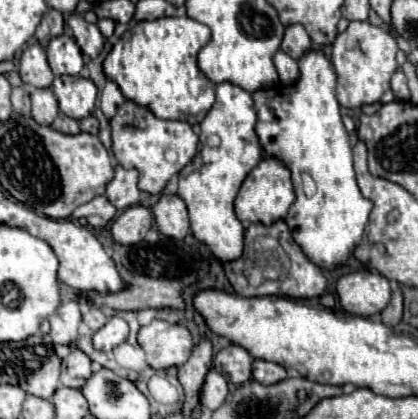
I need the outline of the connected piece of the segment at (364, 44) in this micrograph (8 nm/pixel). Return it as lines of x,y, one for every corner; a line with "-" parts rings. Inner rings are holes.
352,21
344,33
338,33
338,37
332,45
332,57
330,59
332,59
332,65
334,65
336,75
338,75
336,91
338,91
340,105
346,109
360,109
362,105
370,105
370,103
380,101
380,97
390,89
390,79
392,79
394,71
398,69
396,53
398,53
398,47
396,47
394,37
390,37
390,33
386,29
374,27
368,21

